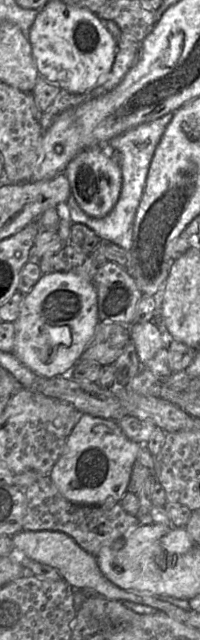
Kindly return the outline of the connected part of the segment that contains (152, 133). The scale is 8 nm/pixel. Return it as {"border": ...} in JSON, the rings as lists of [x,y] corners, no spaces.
{"border":[[[170,112],[154,121],[141,124],[125,133],[114,137],[109,144],[123,155],[121,165],[122,188],[119,199],[111,212],[102,218],[87,215],[71,195],[66,203],[59,205],[58,211],[67,214],[72,223],[82,223],[92,229],[104,242],[114,243],[130,251],[133,244],[134,220],[145,189],[150,164],[166,127],[171,122],[174,112]]]}

